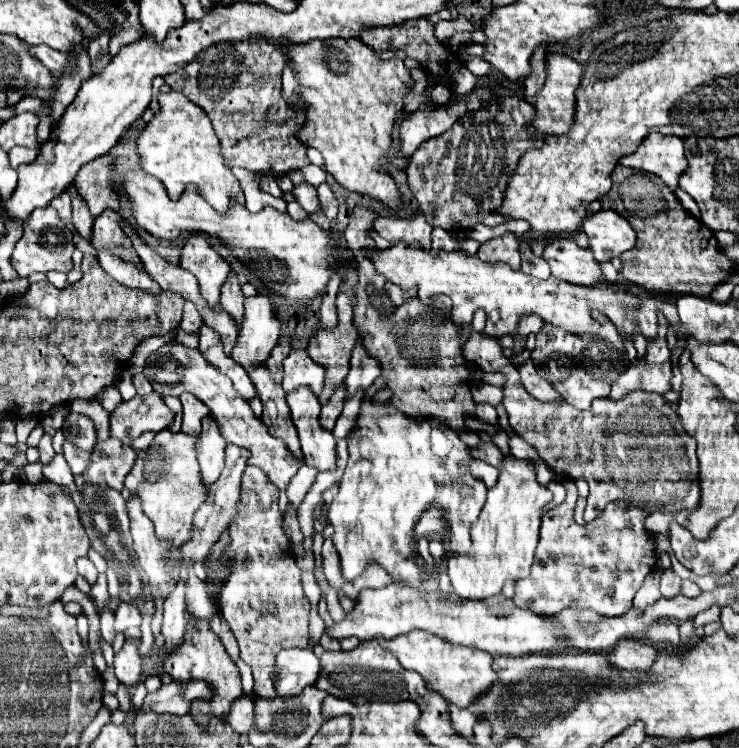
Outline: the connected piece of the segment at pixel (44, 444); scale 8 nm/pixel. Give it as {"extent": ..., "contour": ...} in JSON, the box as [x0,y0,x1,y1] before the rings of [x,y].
{"extent":[37,434,55,464],"contour":[[[43,434],[37,450],[39,450],[39,454],[41,454],[41,464],[49,464],[49,460],[55,456],[55,450],[53,450],[53,446],[51,446],[51,436],[49,436],[49,434]]]}

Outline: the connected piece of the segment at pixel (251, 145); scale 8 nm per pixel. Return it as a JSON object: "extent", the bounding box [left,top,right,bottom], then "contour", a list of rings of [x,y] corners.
{"extent":[165,36,309,176],"contour":[[[253,36],[249,40],[225,42],[225,44],[217,44],[217,46],[211,46],[207,50],[199,52],[195,56],[195,60],[191,60],[185,68],[181,68],[173,74],[167,74],[165,82],[173,90],[181,92],[193,104],[201,106],[207,112],[207,116],[211,118],[211,124],[215,128],[215,134],[221,142],[223,162],[229,168],[239,166],[239,168],[247,168],[255,174],[279,176],[279,174],[287,174],[289,170],[297,170],[297,168],[303,168],[309,164],[309,158],[305,154],[307,148],[297,138],[297,130],[299,130],[299,124],[303,122],[303,114],[299,110],[289,108],[281,94],[279,76],[283,72],[283,64],[285,64],[285,56],[283,56],[283,52],[279,52],[277,46],[273,46],[269,40],[265,40],[261,36]]]}

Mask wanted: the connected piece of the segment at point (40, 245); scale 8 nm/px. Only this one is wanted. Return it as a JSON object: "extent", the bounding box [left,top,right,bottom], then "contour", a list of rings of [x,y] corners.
{"extent":[11,206,75,278],"contour":[[[47,206],[31,212],[31,216],[25,220],[25,234],[15,246],[11,264],[15,266],[17,274],[23,278],[27,278],[33,272],[43,272],[43,274],[51,270],[69,272],[73,268],[73,260],[71,260],[73,250],[75,250],[73,232],[63,224],[59,214],[51,206]]]}

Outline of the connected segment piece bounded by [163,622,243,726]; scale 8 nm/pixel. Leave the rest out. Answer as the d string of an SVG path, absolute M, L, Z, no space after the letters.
M189 622L185 636L183 636L183 642L163 658L163 668L177 682L187 682L189 678L193 678L193 680L207 680L209 684L215 684L215 700L211 700L211 704L207 704L203 700L195 700L195 704L191 708L195 722L201 726L209 724L211 718L227 716L231 702L243 694L241 680L239 680L239 668L227 656L219 636L209 628L209 622L199 622L199 624Z

